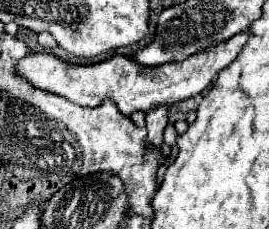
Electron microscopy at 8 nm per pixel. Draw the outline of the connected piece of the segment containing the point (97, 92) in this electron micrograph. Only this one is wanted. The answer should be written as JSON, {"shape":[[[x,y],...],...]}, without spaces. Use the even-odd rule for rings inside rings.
{"shape":[[[242,31],[220,45],[190,55],[182,63],[164,63],[158,67],[144,67],[126,55],[114,55],[94,65],[72,65],[52,53],[34,53],[32,57],[20,61],[18,71],[32,85],[62,95],[78,105],[92,107],[98,105],[104,97],[110,97],[122,115],[132,115],[134,111],[148,113],[160,105],[178,103],[202,93],[218,77],[218,73],[238,57],[250,35],[250,31]]]}

